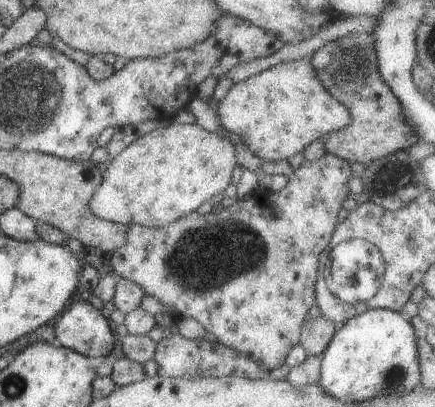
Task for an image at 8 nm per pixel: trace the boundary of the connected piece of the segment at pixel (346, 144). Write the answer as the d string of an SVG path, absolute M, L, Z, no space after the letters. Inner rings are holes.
M351 33L331 41L311 55L311 64L324 89L348 108L352 121L338 131L322 138L326 153L349 162L368 165L395 151L408 149L418 143L418 135L402 115L400 101L382 79L374 49L374 35Z

